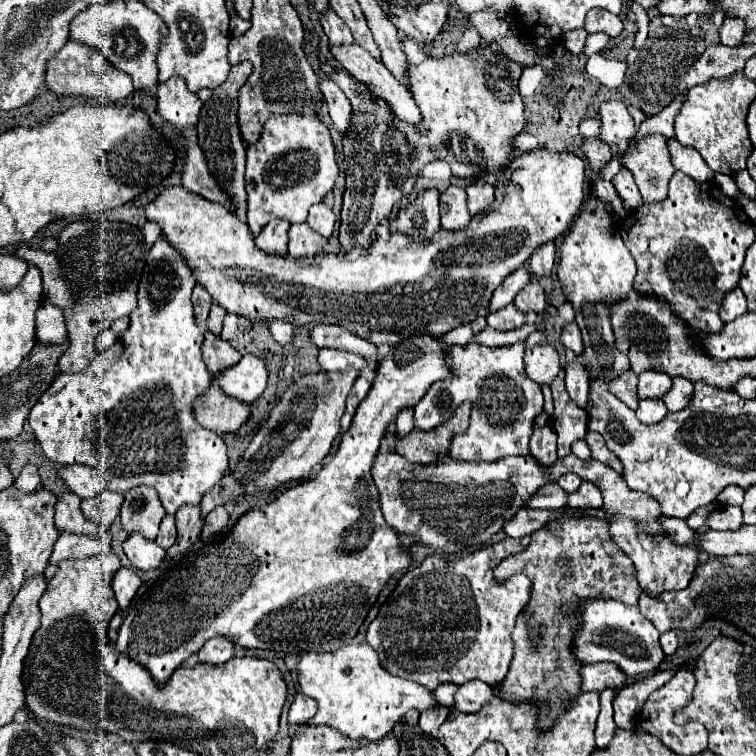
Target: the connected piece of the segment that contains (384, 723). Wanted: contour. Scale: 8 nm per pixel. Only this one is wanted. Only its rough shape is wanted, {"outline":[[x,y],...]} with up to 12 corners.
{"outline":[[370,644],[308,652],[308,724],[380,740],[430,690],[384,670]]}

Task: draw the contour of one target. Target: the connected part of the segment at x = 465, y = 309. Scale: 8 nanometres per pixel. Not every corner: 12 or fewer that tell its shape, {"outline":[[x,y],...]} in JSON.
{"outline":[[538,148],[466,230],[292,258],[224,206],[146,206],[226,312],[396,346],[484,314],[570,230],[584,162]]}

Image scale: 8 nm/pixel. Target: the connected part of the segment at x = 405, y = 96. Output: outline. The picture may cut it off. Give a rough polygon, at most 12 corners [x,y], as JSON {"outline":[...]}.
{"outline":[[334,46],[332,56],[370,86],[394,116],[420,122],[410,92],[362,46]]}

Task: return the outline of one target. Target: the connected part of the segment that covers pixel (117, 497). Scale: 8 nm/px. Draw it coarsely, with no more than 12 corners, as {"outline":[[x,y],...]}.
{"outline":[[110,490],[82,500],[88,520],[108,530],[120,514],[124,494]]}

